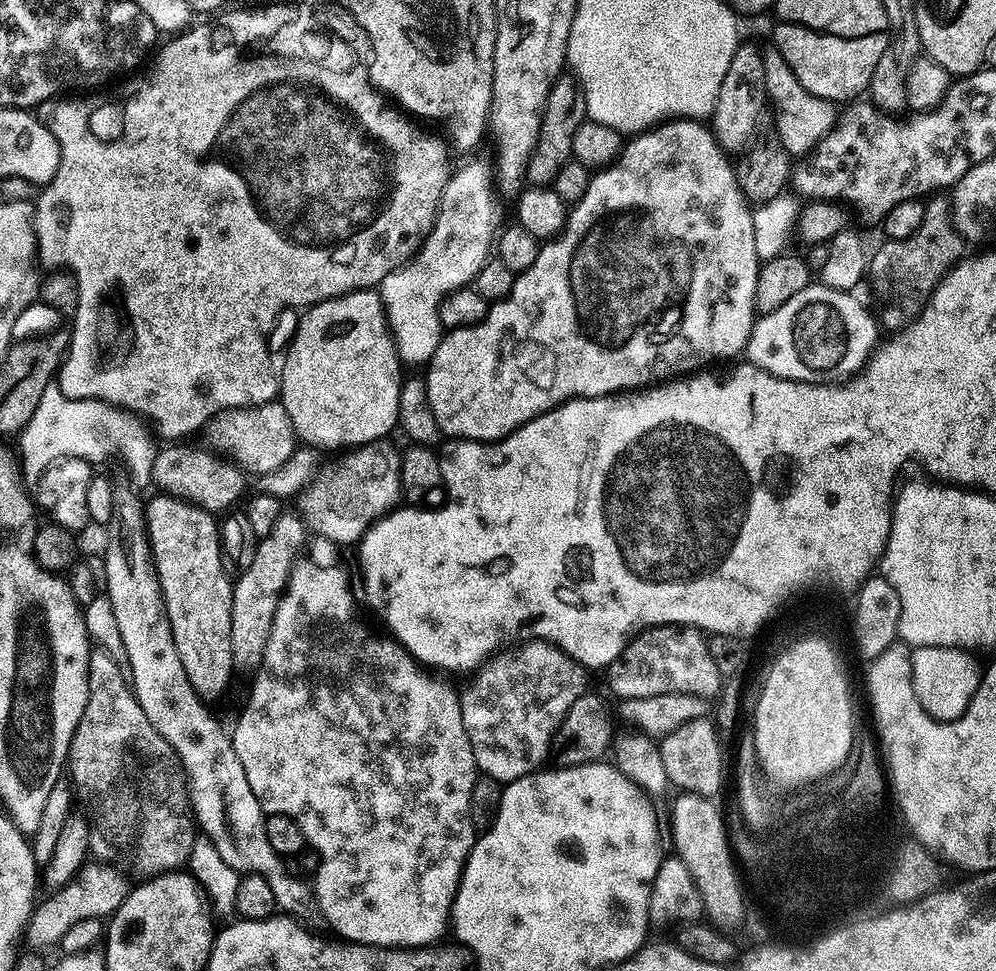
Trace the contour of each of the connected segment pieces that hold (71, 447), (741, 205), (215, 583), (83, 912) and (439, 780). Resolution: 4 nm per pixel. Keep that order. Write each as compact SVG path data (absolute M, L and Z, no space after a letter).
M51 382L43 390L37 408L18 433L18 463L21 473L25 481L35 482L55 460L73 456L97 462L117 451L132 475L131 483L143 490L152 484L152 466L158 451L158 444L152 441L147 427L149 425L135 412L117 408L104 400L68 398L62 394L59 383Z
M673 118L667 122L661 122L651 130L645 130L639 134L633 135L632 140L623 145L620 149L620 155L616 157L615 161L597 171L591 177L586 186L586 194L582 194L582 198L577 200L575 204L571 205L570 211L567 213L564 229L560 231L560 235L541 243L540 252L534 258L532 265L519 273L512 281L512 289L503 300L495 301L489 307L488 313L476 324L467 324L464 328L454 328L445 331L441 335L436 349L428 359L426 371L423 373L422 379L426 386L426 398L430 410L434 414L434 422L438 422L441 433L445 437L455 438L457 440L479 440L481 442L495 442L504 439L516 428L521 428L526 422L530 422L536 416L541 416L543 412L550 412L557 408L559 404L566 400L574 400L577 398L591 398L594 396L606 396L614 394L619 390L639 390L645 386L651 385L653 382L663 382L669 378L679 377L681 374L691 373L693 370L699 369L707 360L716 360L719 356L732 356L735 352L739 353L744 347L745 336L750 327L750 323L754 318L754 297L756 294L756 273L758 271L758 257L756 255L756 247L754 246L754 238L752 237L752 218L753 213L750 211L749 205L745 198L740 193L740 188L737 186L736 176L733 165L728 164L728 157L725 151L717 144L712 133L701 121L696 118Z
M156 494L145 503L144 519L178 658L186 670L186 678L190 678L190 686L194 686L201 700L213 702L227 690L234 677L230 654L233 581L222 566L217 517L177 496Z
M85 862L72 880L55 889L48 897L41 899L32 909L32 919L26 925L26 944L32 950L45 950L51 944L59 945L72 926L84 919L111 917L118 910L124 884L120 872L112 862Z
M297 559L291 567L288 574L286 587L280 593L280 600L276 603L276 612L272 615L272 629L268 638L268 645L264 651L263 671L259 673L260 688L256 688L248 696L248 706L241 710L240 717L236 720L236 725L231 725L230 735L232 745L234 746L234 754L238 754L238 762L242 762L242 770L246 770L246 782L250 782L250 790L254 790L254 794L258 798L261 809L265 813L271 814L277 812L283 816L289 816L292 820L298 822L298 826L302 830L305 841L320 855L320 865L316 868L316 884L314 883L314 904L324 915L324 920L333 928L337 937L343 938L345 941L356 944L377 944L380 948L397 948L407 946L428 946L436 940L445 931L450 928L450 917L452 915L452 903L456 897L456 888L460 885L460 874L464 870L464 863L468 861L468 855L472 852L472 845L476 843L478 835L477 829L472 829L474 817L472 815L472 807L470 806L470 794L474 790L474 782L478 775L476 767L476 759L474 758L474 750L470 746L470 738L466 734L466 726L462 722L462 710L460 709L460 697L457 689L447 688L436 675L433 674L423 663L416 660L410 655L399 640L391 635L383 634L379 636L376 632L371 632L362 621L356 620L356 600L352 597L352 588L348 585L348 576L344 572L335 572L332 568L323 568L320 564L315 564L312 560Z

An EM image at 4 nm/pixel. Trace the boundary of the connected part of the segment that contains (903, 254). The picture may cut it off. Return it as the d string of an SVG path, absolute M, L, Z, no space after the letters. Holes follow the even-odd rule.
M925 208L928 216L926 222L920 223L918 230L901 240L885 239L884 245L870 256L867 275L872 276L872 284L884 296L893 296L900 303L904 312L919 309L922 301L935 288L941 274L954 261L965 255L965 241L956 232L950 219L949 209L943 212L932 212ZM921 299L921 300L920 300Z

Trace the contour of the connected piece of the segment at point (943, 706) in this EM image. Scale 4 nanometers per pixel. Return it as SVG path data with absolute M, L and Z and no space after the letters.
M944 646L913 647L911 658L911 688L924 712L936 720L948 723L960 717L980 681L980 669L969 649Z

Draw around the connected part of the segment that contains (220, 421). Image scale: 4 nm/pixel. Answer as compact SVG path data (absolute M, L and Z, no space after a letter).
M276 400L249 404L247 408L222 408L204 424L202 433L211 451L227 458L245 473L274 471L297 450L296 431L292 429L286 410Z

